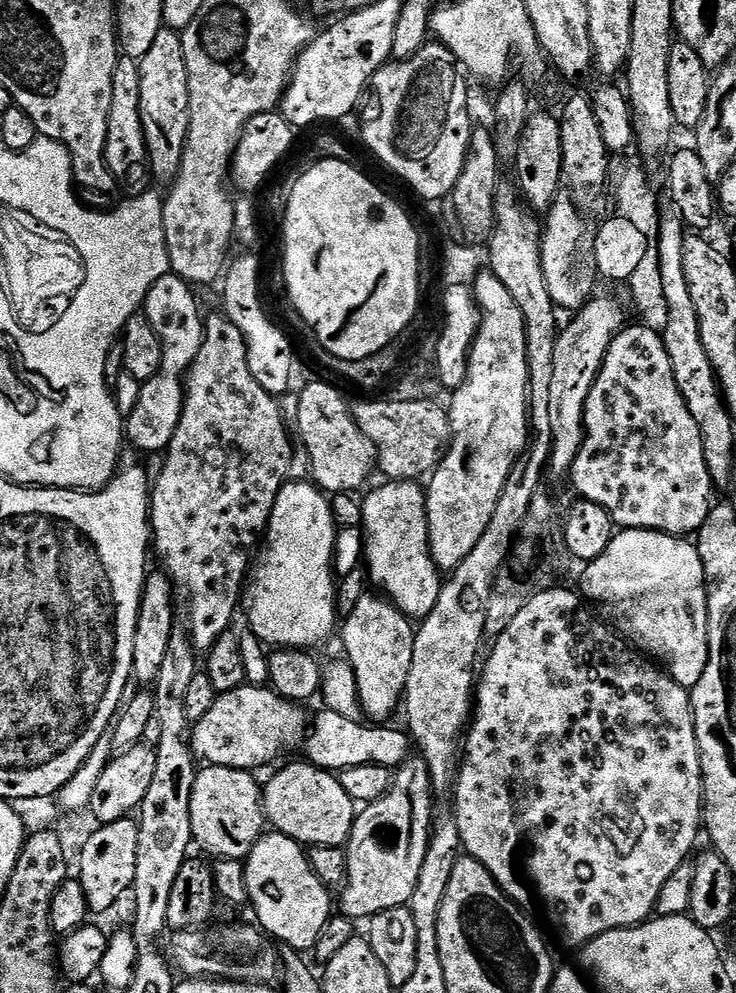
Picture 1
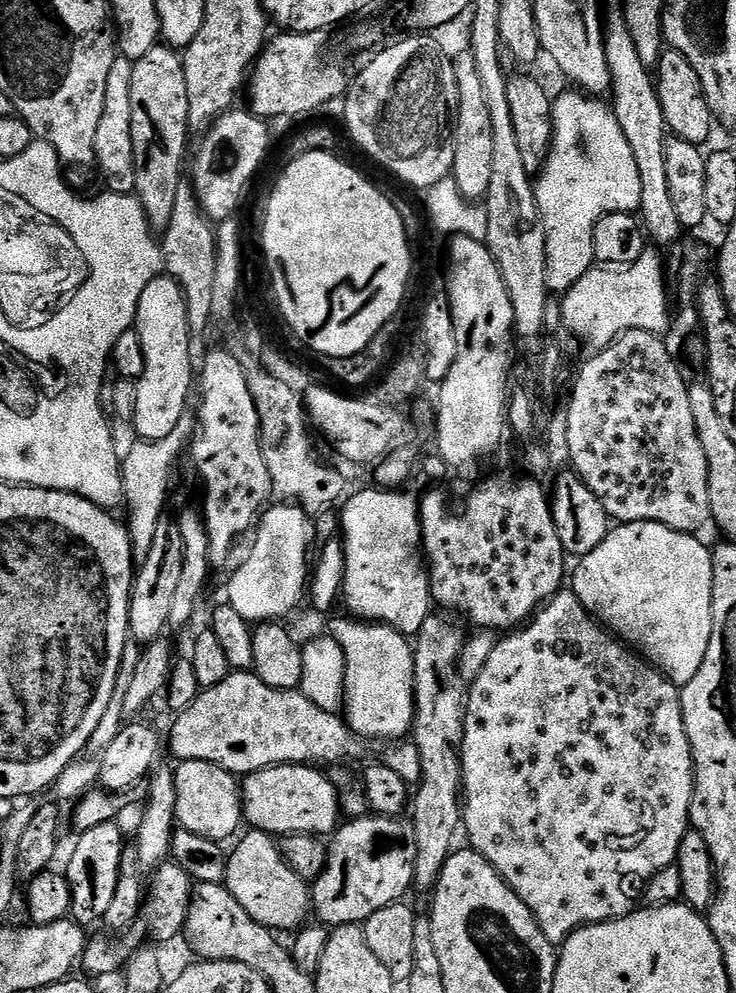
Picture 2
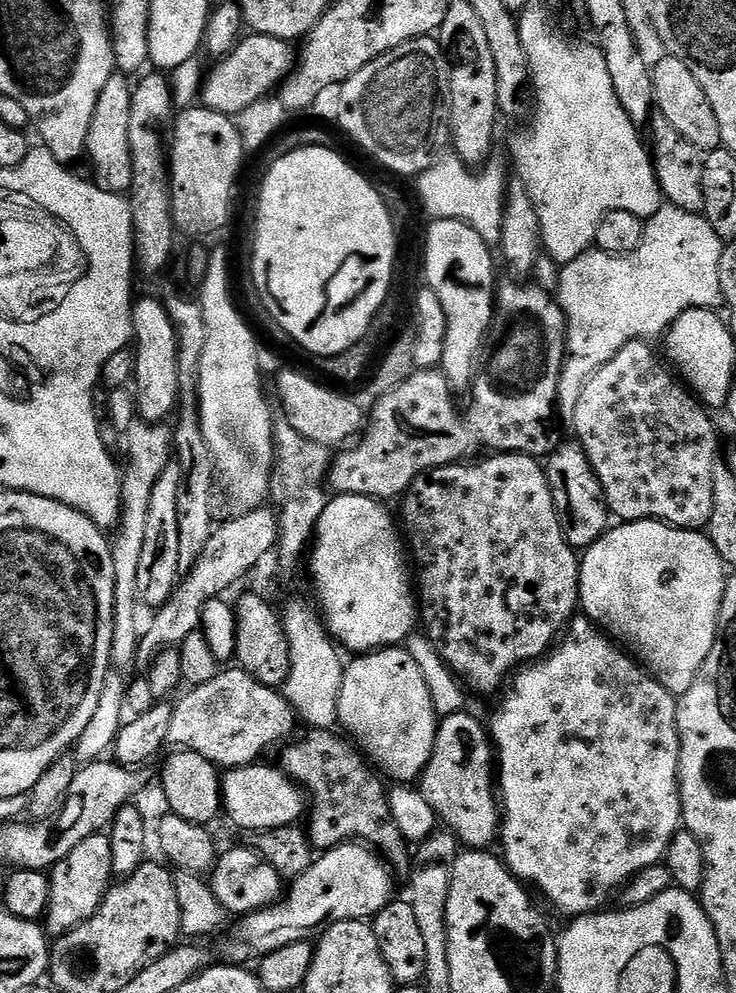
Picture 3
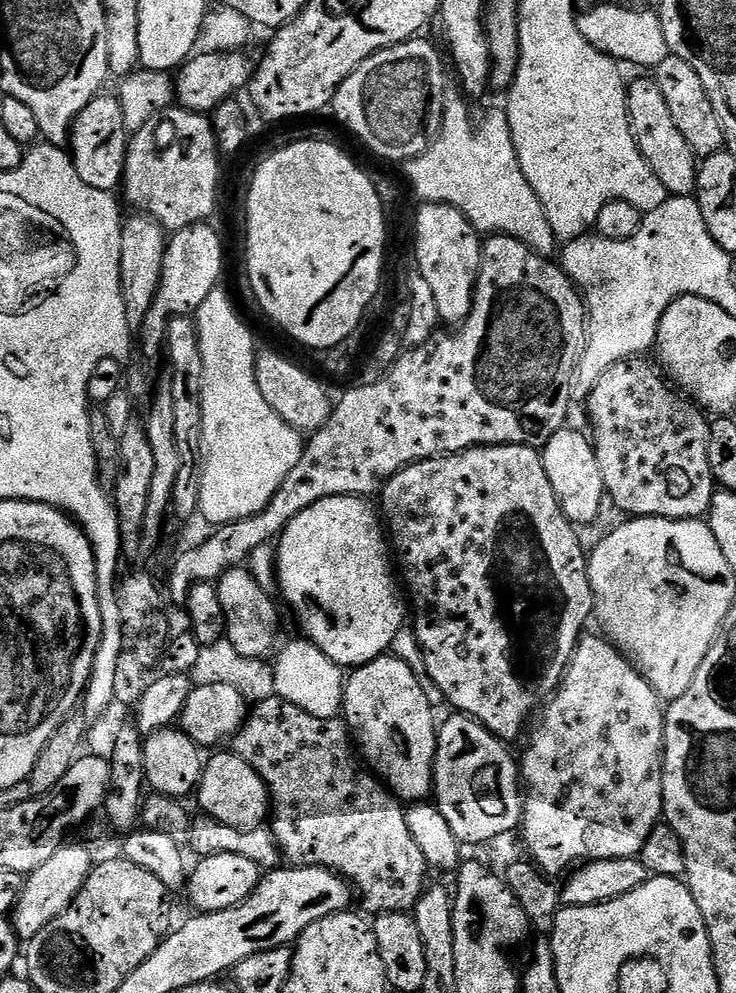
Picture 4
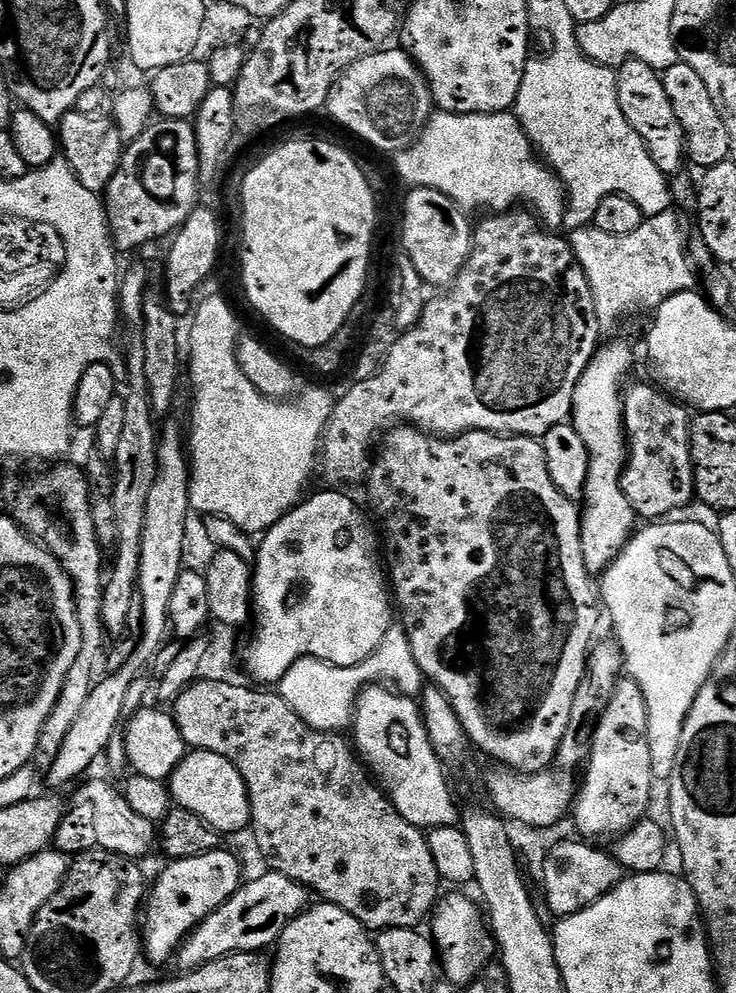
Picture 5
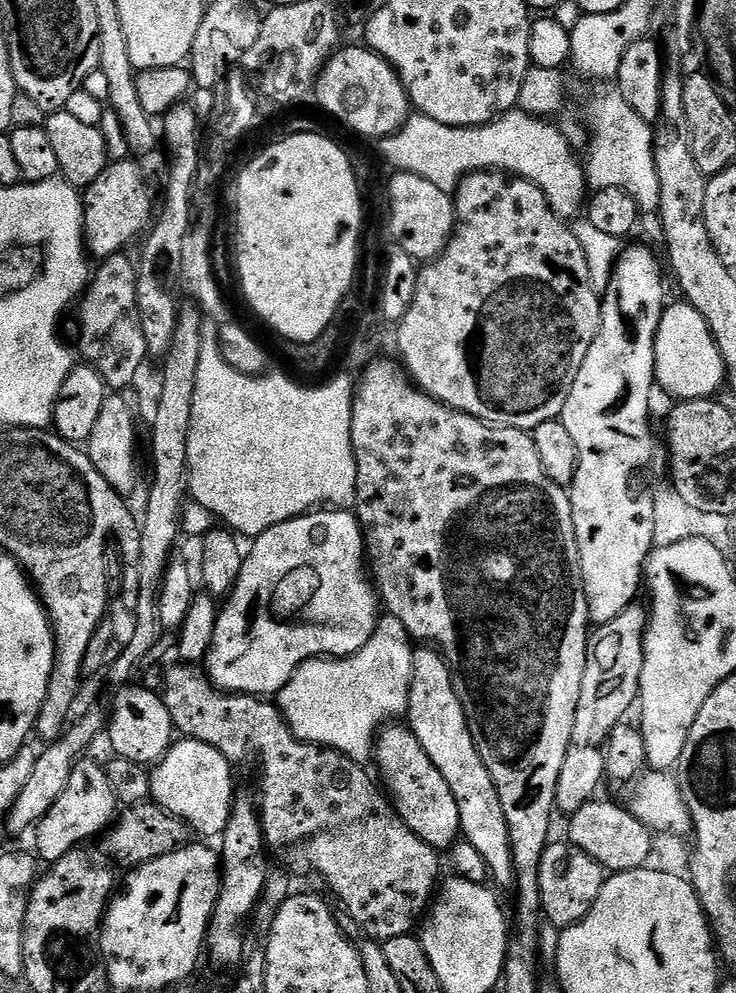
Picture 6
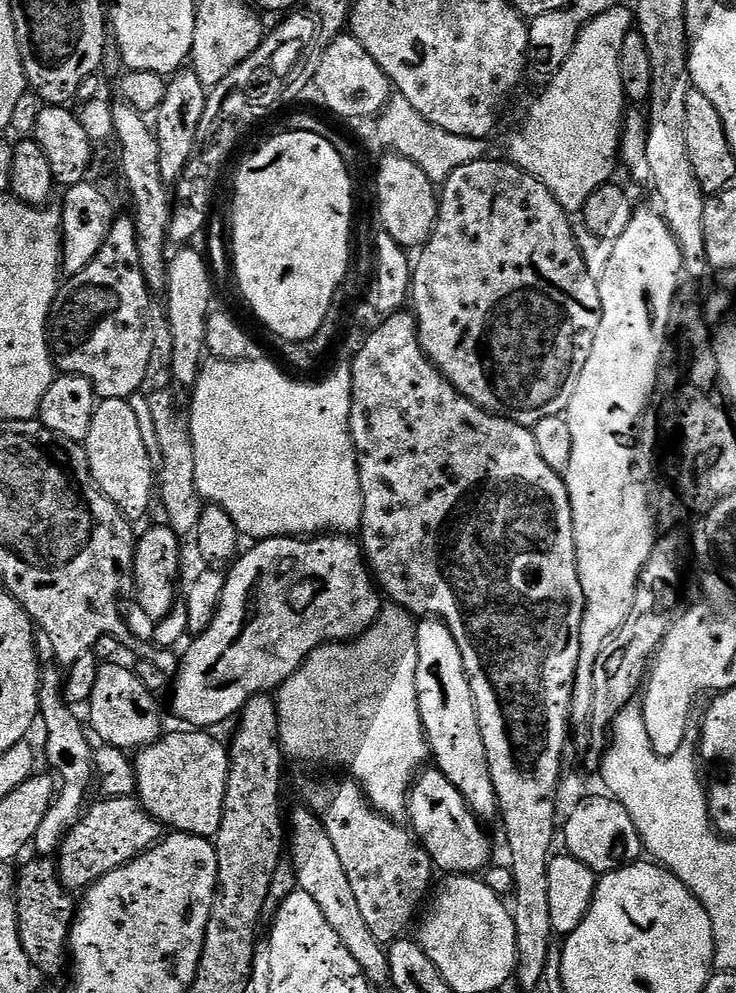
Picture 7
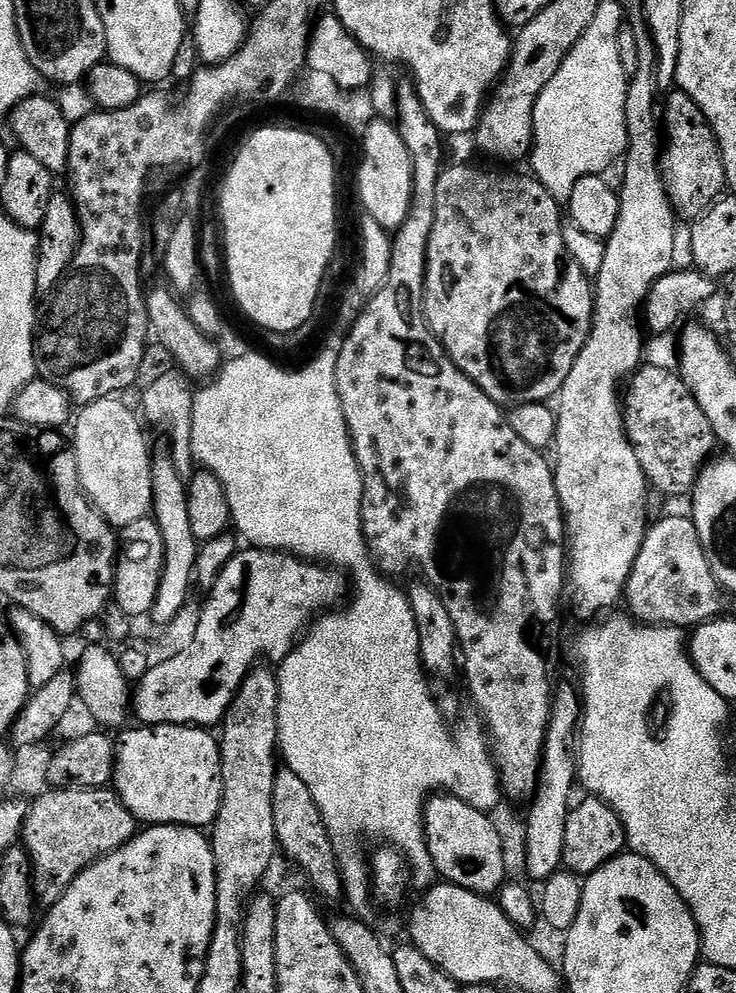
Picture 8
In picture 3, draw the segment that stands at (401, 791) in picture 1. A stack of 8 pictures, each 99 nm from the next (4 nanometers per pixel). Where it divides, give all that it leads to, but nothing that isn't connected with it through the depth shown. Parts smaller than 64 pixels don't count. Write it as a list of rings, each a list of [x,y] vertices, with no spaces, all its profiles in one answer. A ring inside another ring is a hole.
[[[349,842],[327,849],[313,859],[306,874],[287,885],[283,899],[259,912],[249,912],[241,919],[244,921],[240,924],[240,933],[228,952],[236,959],[233,961],[248,962],[244,960],[250,959],[252,952],[263,958],[282,946],[307,941],[311,932],[319,933],[329,924],[343,920],[371,921],[394,899],[392,875],[393,869],[384,857],[363,842]]]

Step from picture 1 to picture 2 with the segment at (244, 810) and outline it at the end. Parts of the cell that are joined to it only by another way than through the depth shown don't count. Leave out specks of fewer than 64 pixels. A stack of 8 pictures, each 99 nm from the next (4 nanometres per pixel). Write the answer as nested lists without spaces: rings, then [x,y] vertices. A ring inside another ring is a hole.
[[[198,760],[179,761],[174,771],[176,818],[179,827],[194,834],[202,834],[202,838],[210,838],[217,842],[225,842],[224,840],[230,839],[232,835],[235,837],[241,831],[242,788],[235,775],[218,765]]]

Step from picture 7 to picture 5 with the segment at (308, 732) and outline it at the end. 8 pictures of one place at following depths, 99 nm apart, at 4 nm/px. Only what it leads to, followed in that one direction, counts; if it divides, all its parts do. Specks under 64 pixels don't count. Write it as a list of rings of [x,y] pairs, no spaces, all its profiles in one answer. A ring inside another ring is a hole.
[[[396,622],[392,627],[386,630],[386,638],[382,638],[382,642],[378,646],[378,650],[374,650],[374,654],[370,654],[370,658],[363,660],[361,664],[355,664],[349,668],[339,668],[333,664],[327,664],[321,660],[300,660],[294,666],[290,666],[290,670],[283,676],[278,685],[280,697],[298,714],[298,718],[302,718],[308,727],[316,728],[320,732],[343,733],[344,727],[351,725],[354,720],[356,711],[356,700],[360,697],[361,692],[369,686],[380,685],[391,686],[401,696],[419,697],[426,687],[426,677],[422,669],[418,666],[418,662],[414,662],[414,650],[410,650],[410,638],[406,634],[403,624]]]

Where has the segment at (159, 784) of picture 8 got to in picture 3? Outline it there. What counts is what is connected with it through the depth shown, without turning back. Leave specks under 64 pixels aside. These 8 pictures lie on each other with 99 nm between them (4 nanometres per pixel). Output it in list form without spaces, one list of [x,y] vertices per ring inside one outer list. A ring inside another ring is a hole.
[[[255,762],[244,767],[230,768],[223,773],[220,792],[222,795],[222,808],[240,828],[245,828],[249,834],[265,832],[271,828],[285,828],[288,824],[296,824],[305,815],[306,796],[299,784],[292,783],[279,767],[272,768],[265,762]]]

